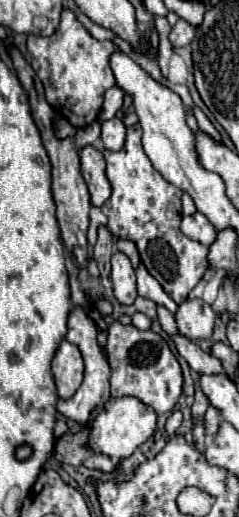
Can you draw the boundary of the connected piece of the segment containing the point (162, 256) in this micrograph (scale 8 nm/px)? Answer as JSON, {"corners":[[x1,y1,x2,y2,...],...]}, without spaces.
{"corners":[[140,124,128,126,126,144,118,152,104,150,106,176,112,184,112,196,102,206,108,218,108,230,116,238,132,240,138,246,140,260,148,272,162,284,176,304,184,302,188,292,202,280,208,270,208,248,190,240,180,232,182,190,166,182,160,172,154,170,146,152,142,152,142,128]]}

